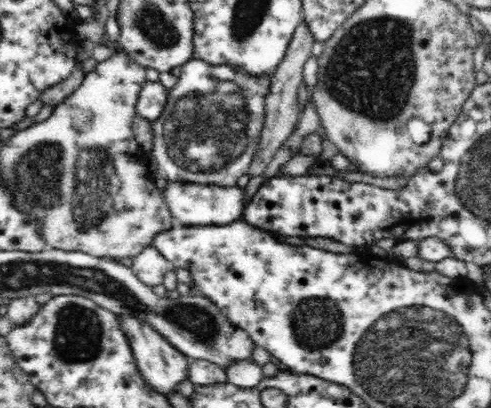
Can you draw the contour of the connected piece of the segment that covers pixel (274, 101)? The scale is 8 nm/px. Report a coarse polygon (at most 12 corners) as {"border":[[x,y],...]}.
{"border":[[304,20],[270,77],[250,177],[265,173],[294,132],[305,62],[315,43]]}

